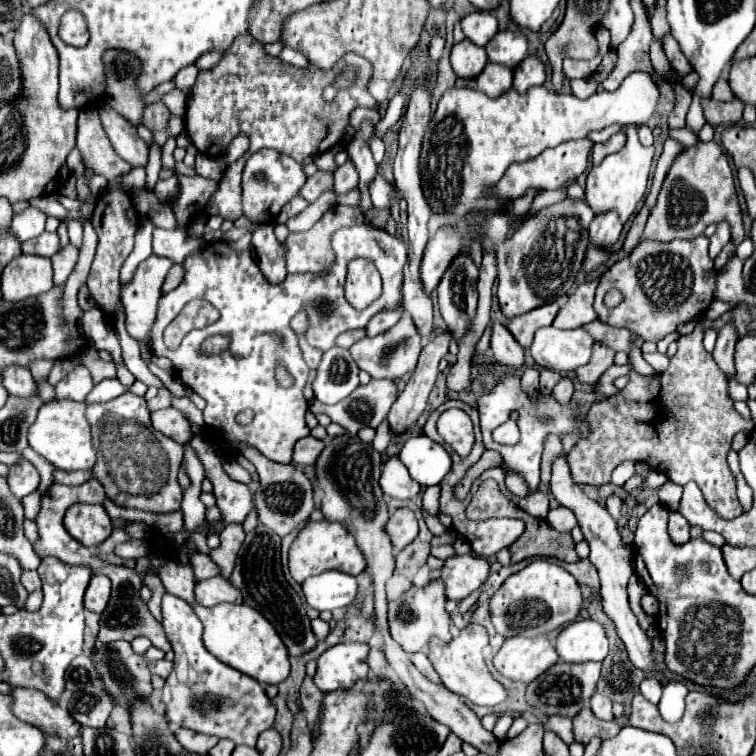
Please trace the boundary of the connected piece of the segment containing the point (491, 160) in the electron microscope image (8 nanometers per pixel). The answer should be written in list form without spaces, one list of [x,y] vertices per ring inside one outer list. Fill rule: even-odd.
[[[632,72],[630,76],[626,76],[626,80],[620,84],[618,90],[614,92],[598,90],[586,100],[580,100],[572,94],[548,92],[544,86],[530,88],[526,94],[508,90],[498,98],[488,98],[486,94],[478,90],[470,90],[470,88],[462,88],[462,90],[452,88],[444,92],[444,96],[440,98],[438,108],[422,140],[420,176],[422,176],[424,196],[432,212],[450,214],[456,218],[462,218],[470,210],[498,210],[502,206],[502,200],[490,198],[488,190],[492,190],[498,184],[498,180],[504,176],[510,164],[526,162],[538,156],[544,148],[556,146],[564,140],[586,138],[590,132],[602,130],[614,122],[622,126],[628,126],[628,124],[642,126],[654,114],[656,102],[658,102],[658,86],[652,82],[652,76],[648,72]]]

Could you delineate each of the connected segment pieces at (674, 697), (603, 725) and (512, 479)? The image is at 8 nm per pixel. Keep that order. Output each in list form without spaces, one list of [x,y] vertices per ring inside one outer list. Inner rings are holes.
[[[672,680],[666,684],[664,688],[664,694],[660,698],[660,714],[664,716],[664,720],[668,722],[676,722],[682,718],[682,712],[684,712],[684,698],[688,694],[688,688],[684,682],[678,682],[678,680]]]
[[[584,708],[584,712],[580,712],[578,716],[574,716],[572,722],[574,722],[574,738],[580,744],[588,744],[588,740],[594,738],[594,736],[606,740],[608,736],[612,738],[620,732],[616,722],[602,722],[588,708]]]
[[[510,474],[506,476],[506,488],[514,494],[514,496],[526,496],[526,488],[524,488],[524,482],[516,476],[516,474]]]

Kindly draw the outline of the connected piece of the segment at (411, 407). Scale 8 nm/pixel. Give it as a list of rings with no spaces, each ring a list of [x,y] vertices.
[[[438,332],[436,338],[422,348],[418,366],[410,382],[406,384],[398,400],[392,404],[388,418],[386,418],[394,436],[400,436],[408,428],[412,428],[418,422],[418,416],[424,412],[428,394],[438,376],[438,364],[448,354],[450,338],[452,338],[450,332]]]

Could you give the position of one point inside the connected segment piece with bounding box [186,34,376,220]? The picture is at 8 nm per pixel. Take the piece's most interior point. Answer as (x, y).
(277, 106)

